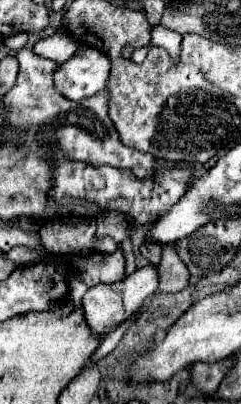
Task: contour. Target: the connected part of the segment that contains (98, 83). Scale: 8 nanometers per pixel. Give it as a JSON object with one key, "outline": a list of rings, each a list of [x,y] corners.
{"outline":[[[85,48],[57,66],[55,86],[69,100],[83,100],[107,86],[109,70],[109,58],[101,50]]]}

